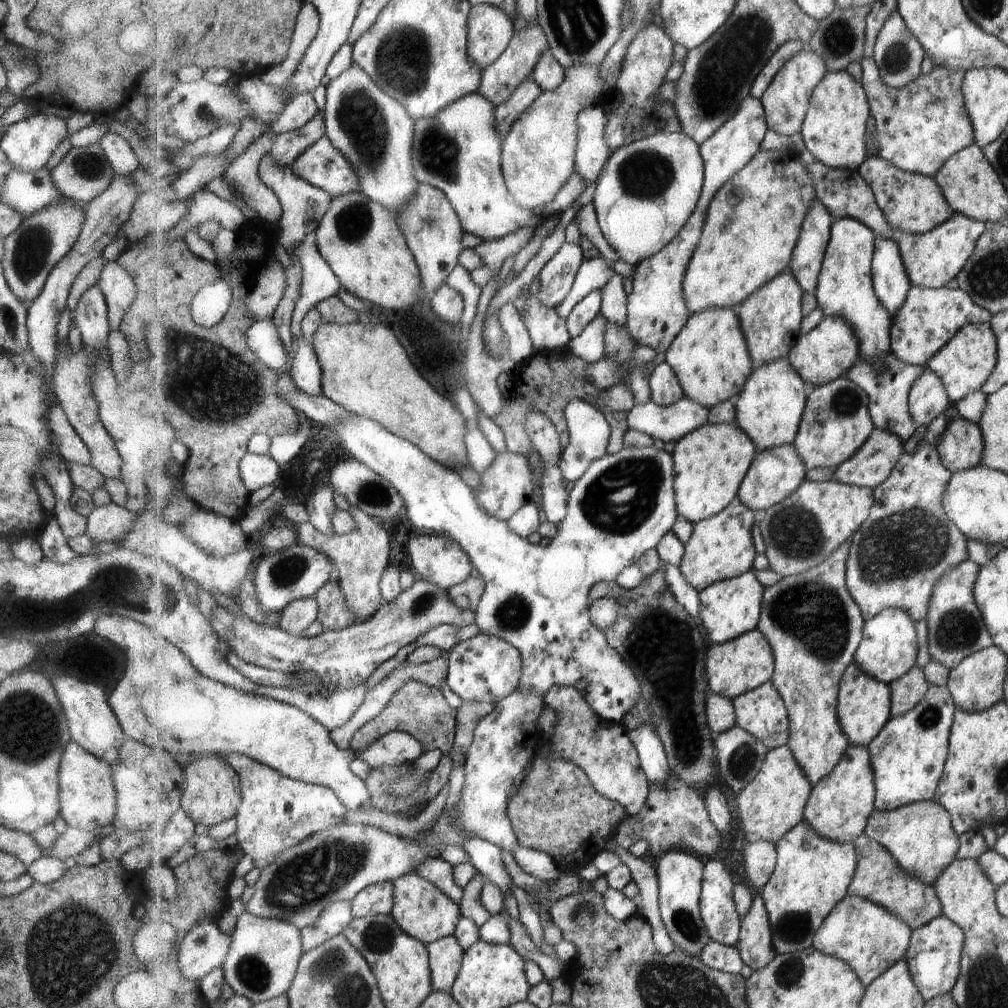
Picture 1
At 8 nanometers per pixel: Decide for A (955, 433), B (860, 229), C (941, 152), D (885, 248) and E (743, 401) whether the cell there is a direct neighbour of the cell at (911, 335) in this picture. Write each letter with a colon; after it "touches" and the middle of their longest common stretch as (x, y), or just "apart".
A: apart
B: touches (890, 334)
C: apart
D: touches (903, 302)
E: apart

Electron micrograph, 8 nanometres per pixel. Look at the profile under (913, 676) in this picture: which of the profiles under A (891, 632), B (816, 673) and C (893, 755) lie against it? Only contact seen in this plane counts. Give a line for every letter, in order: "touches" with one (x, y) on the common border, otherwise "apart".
A: touches (902, 675)
B: apart
C: touches (914, 707)

